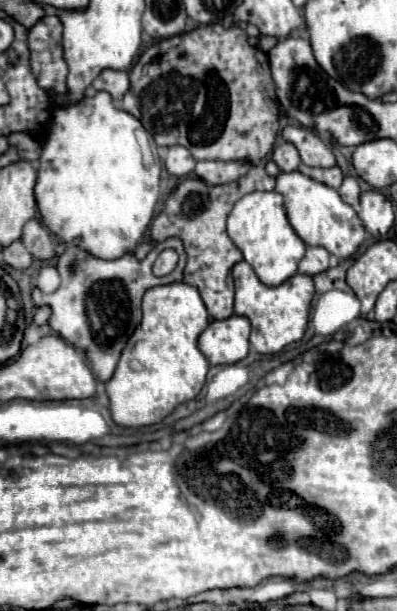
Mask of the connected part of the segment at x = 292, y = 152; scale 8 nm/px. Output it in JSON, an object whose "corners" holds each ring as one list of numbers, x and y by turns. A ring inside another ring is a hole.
{"corners":[[281,143,273,149,273,161,279,165,281,171,295,171,301,163,299,151,291,143]]}

